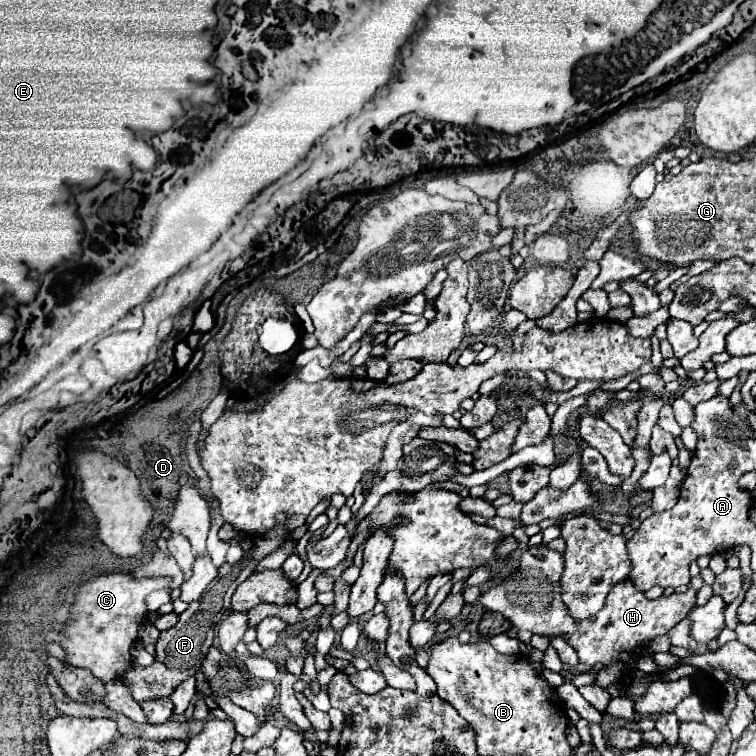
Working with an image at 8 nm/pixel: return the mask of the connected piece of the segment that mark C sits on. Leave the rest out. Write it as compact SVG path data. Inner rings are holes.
M122 572L94 576L84 582L70 604L70 616L60 628L60 646L66 650L66 664L76 668L88 668L100 680L112 680L122 676L132 662L130 648L136 642L138 628L146 618L144 598L152 590L166 588L168 582L164 578L144 578L136 580ZM96 624L100 624L100 638L84 636L84 632L96 632Z

